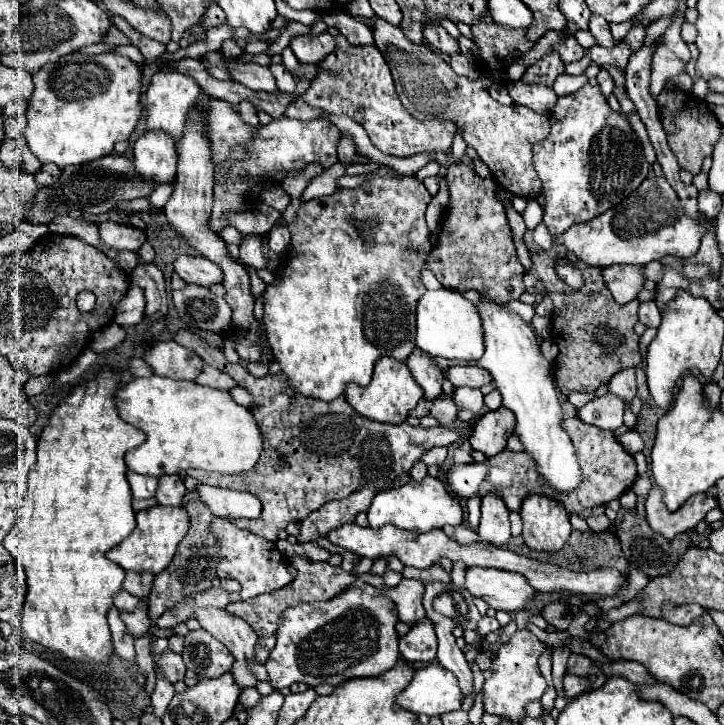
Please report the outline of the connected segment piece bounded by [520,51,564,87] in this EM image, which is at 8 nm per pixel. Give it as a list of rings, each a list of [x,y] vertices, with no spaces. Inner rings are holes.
[[[552,51],[548,55],[544,55],[540,61],[536,61],[534,65],[530,65],[520,81],[524,81],[524,83],[542,83],[542,85],[552,87],[556,77],[562,75],[562,73],[564,73],[564,63],[560,61],[560,55]]]

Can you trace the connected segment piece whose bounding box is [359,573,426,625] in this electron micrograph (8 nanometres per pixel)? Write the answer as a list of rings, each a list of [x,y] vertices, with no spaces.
[[[366,573],[359,575],[360,581],[378,587],[386,596],[388,596],[398,609],[400,621],[404,623],[418,623],[420,619],[426,617],[424,607],[422,607],[422,595],[424,595],[424,583],[416,579],[402,579],[400,585],[396,587],[386,587],[381,576]]]

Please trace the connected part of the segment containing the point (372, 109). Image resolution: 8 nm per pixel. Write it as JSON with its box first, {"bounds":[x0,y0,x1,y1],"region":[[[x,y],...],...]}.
{"bounds":[302,37,456,157],"region":[[[336,37],[336,49],[320,63],[324,69],[334,69],[340,75],[318,75],[310,89],[302,95],[308,105],[318,107],[326,113],[344,113],[356,123],[360,123],[374,147],[378,147],[386,155],[410,157],[416,153],[450,153],[452,139],[456,127],[452,121],[434,119],[434,121],[416,121],[408,117],[408,111],[400,105],[396,95],[390,69],[382,57],[382,53],[374,45],[366,45],[360,49],[352,49],[346,37]]]}

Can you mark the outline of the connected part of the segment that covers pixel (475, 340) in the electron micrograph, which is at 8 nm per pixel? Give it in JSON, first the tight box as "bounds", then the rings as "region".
{"bounds":[416,289,484,361],"region":[[[440,289],[426,291],[418,301],[418,331],[416,347],[430,353],[432,357],[476,361],[484,353],[484,337],[480,331],[480,315],[476,313],[474,303],[464,299],[458,291]]]}

